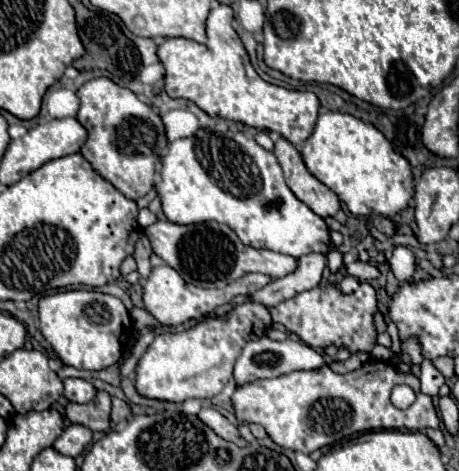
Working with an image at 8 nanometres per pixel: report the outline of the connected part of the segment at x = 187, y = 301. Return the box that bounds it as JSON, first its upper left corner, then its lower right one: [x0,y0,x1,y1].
[144,266,270,328]

